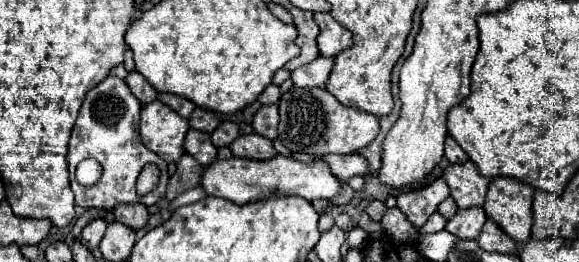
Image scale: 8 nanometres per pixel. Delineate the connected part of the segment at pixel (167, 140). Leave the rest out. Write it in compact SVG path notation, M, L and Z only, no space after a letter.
M152 101L142 107L140 113L142 143L168 163L176 163L176 159L184 153L182 143L188 129L190 129L188 121L176 115L176 111L172 111L162 101Z

